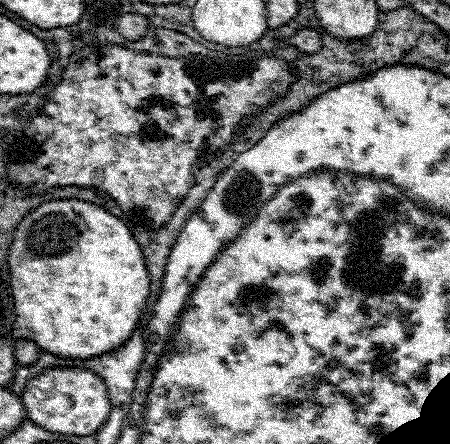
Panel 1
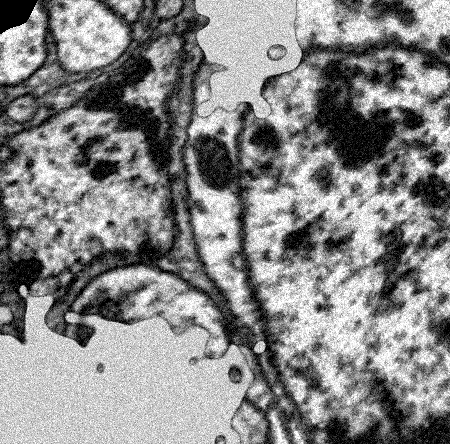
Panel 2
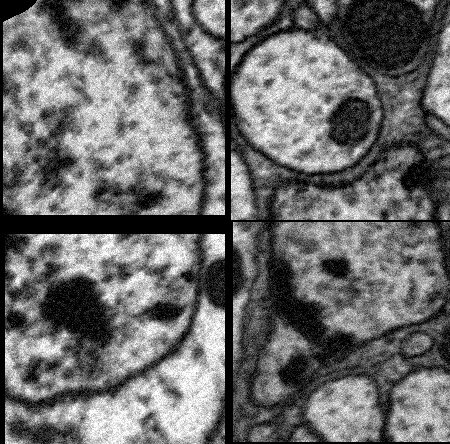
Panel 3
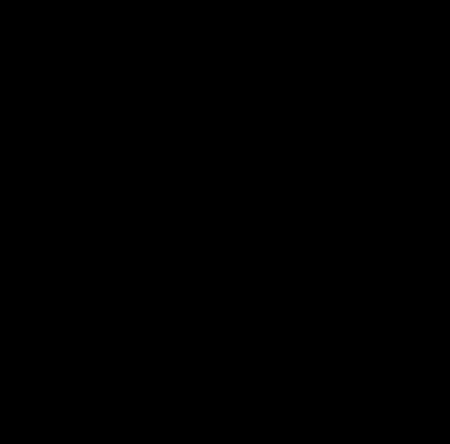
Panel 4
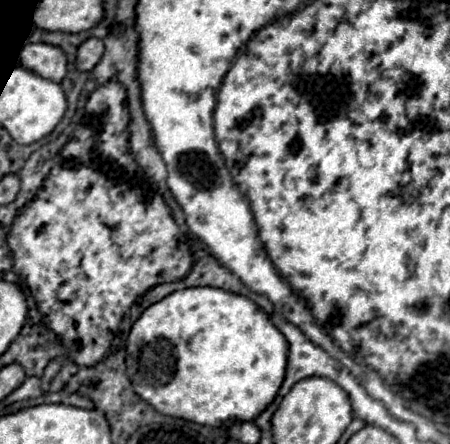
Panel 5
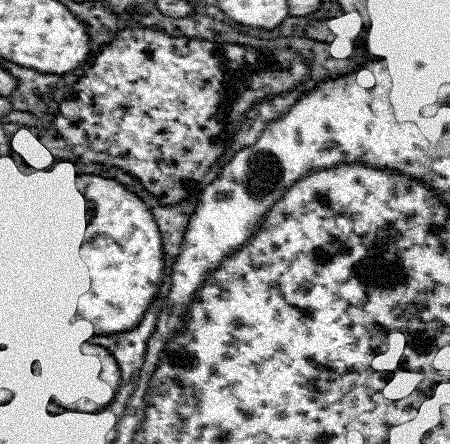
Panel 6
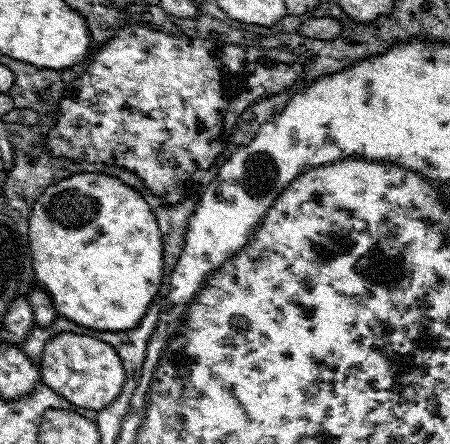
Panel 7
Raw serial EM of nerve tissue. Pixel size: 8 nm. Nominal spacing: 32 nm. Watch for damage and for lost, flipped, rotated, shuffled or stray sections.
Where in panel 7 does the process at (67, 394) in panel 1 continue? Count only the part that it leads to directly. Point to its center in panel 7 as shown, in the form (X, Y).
(90, 374)

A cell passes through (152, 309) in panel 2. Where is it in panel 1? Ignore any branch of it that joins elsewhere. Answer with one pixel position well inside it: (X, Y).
(80, 282)

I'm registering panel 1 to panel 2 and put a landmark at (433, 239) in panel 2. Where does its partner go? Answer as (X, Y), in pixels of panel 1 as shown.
(355, 397)

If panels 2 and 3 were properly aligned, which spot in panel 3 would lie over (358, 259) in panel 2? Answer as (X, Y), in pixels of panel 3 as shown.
(87, 167)

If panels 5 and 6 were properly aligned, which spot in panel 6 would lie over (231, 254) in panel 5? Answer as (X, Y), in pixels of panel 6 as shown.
(198, 240)

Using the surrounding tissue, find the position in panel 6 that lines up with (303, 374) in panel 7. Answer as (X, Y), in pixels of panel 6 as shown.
(300, 373)

